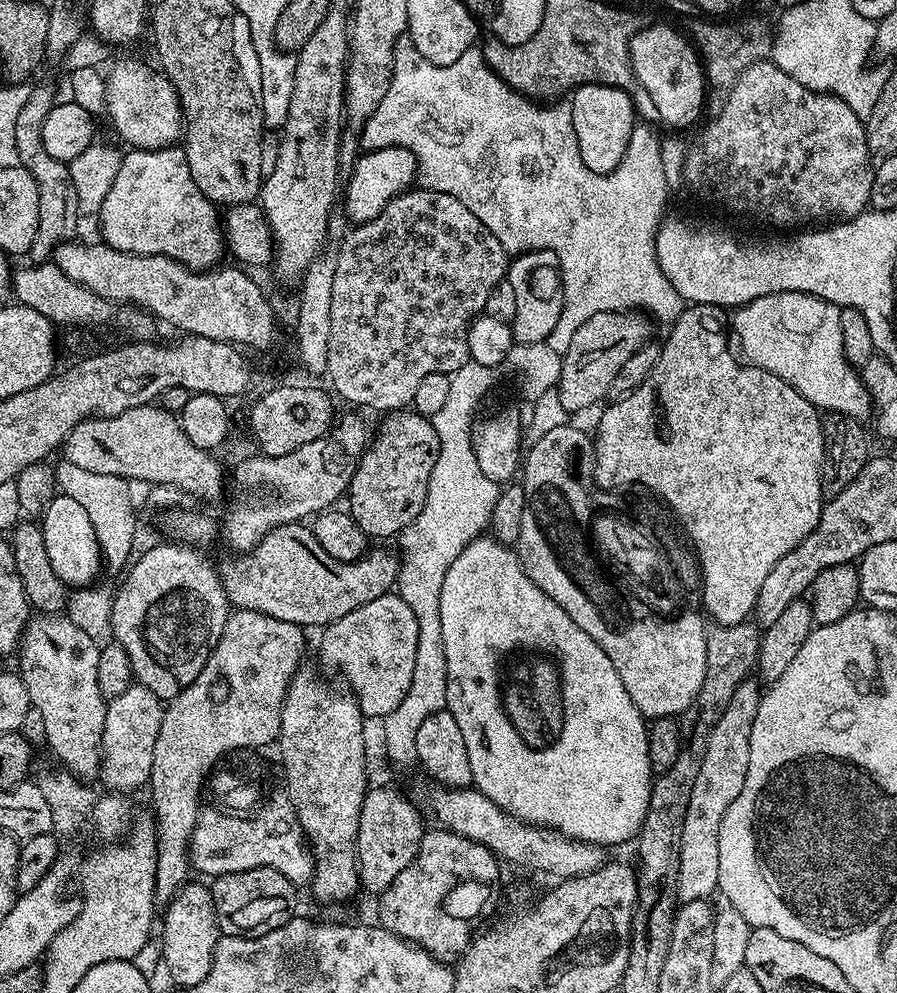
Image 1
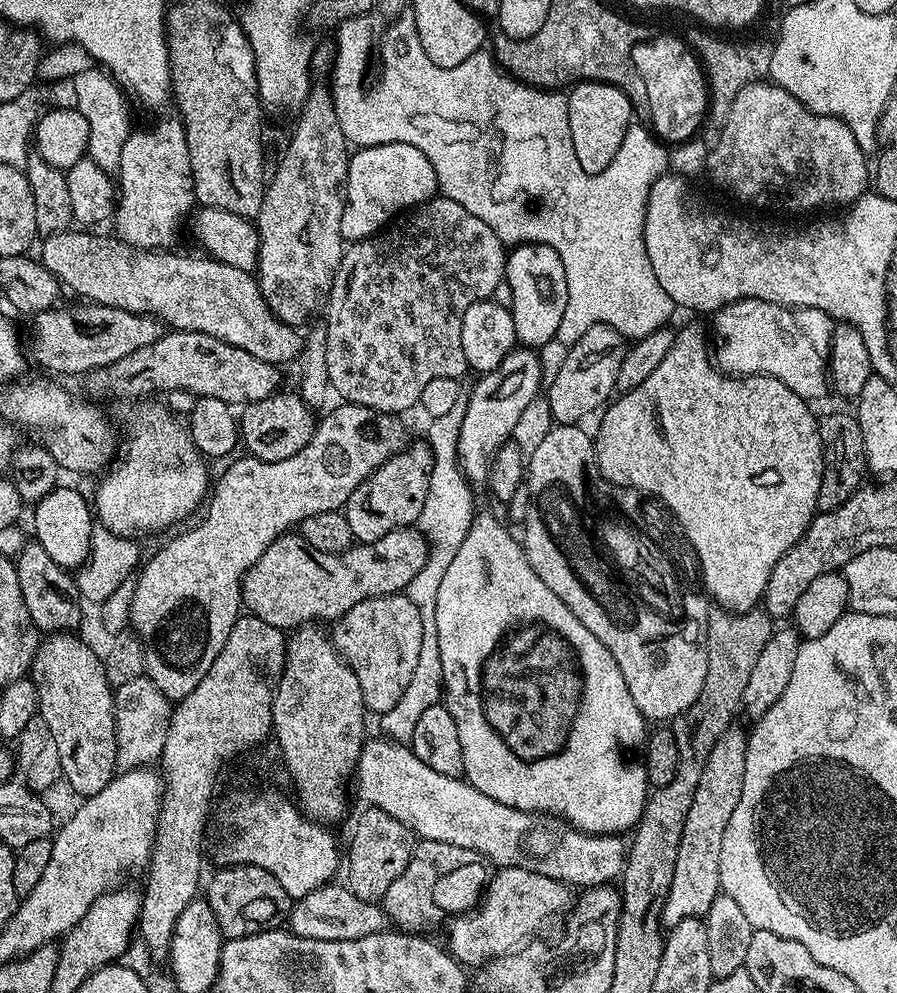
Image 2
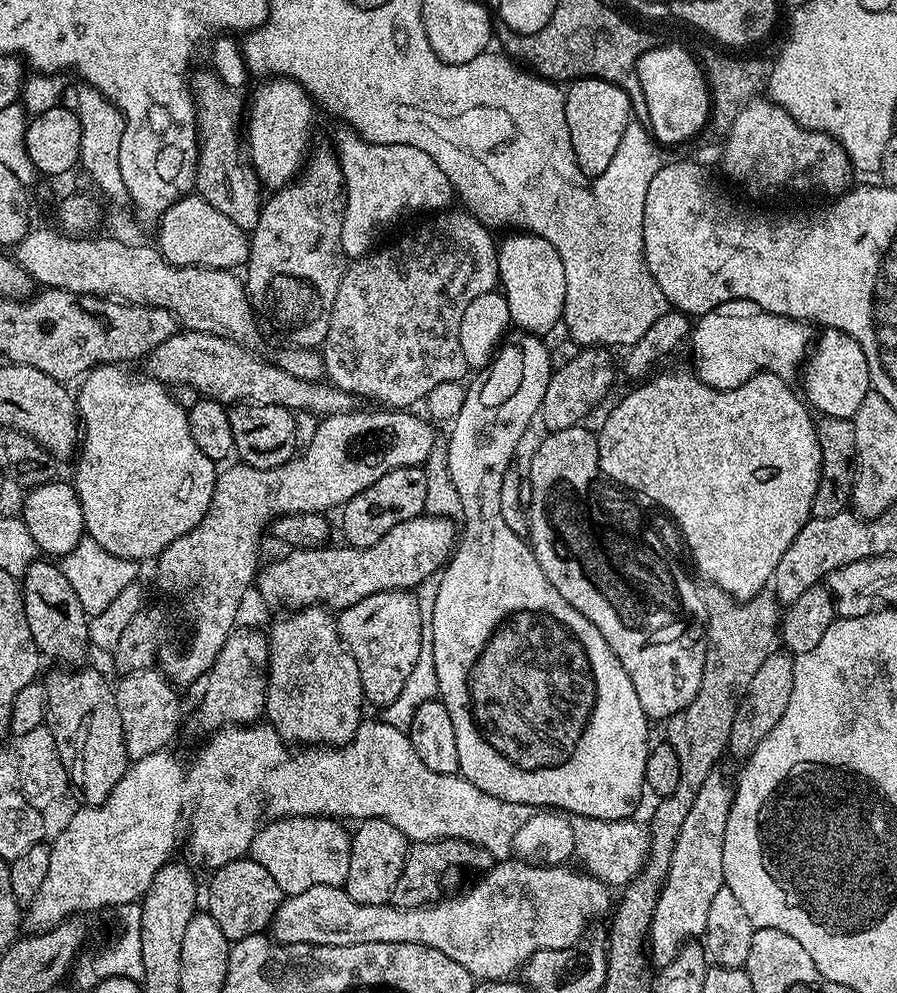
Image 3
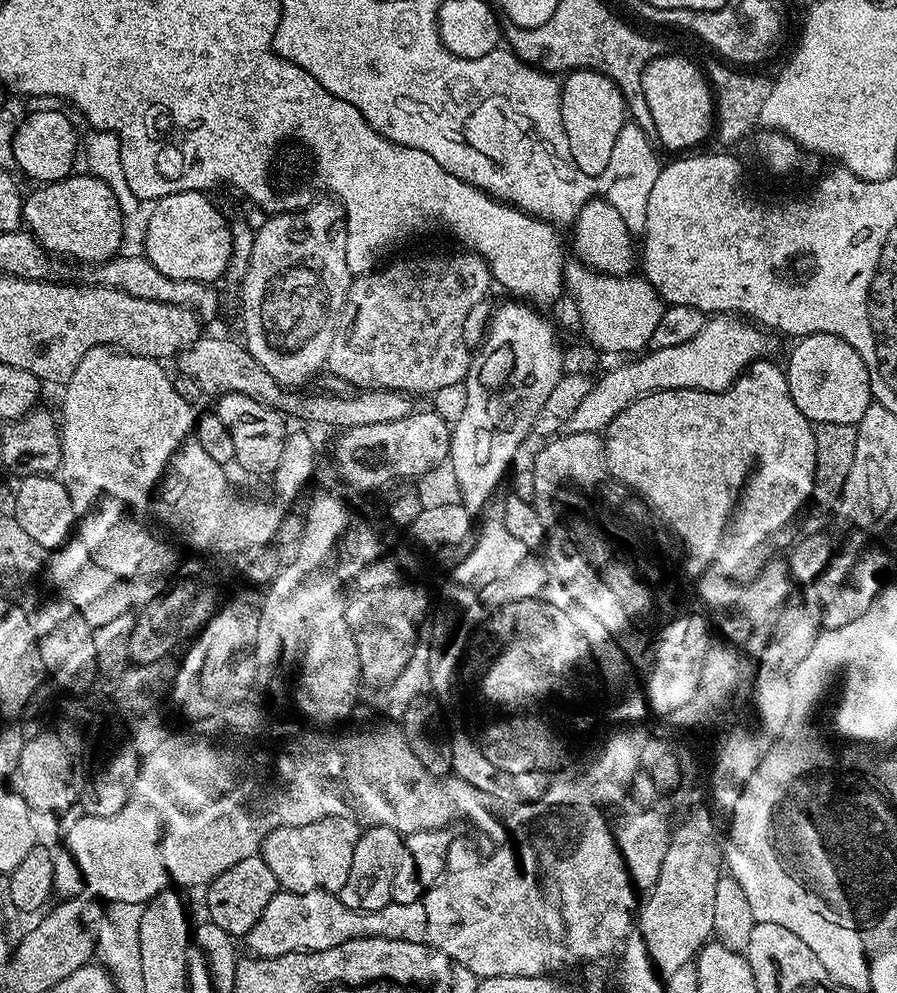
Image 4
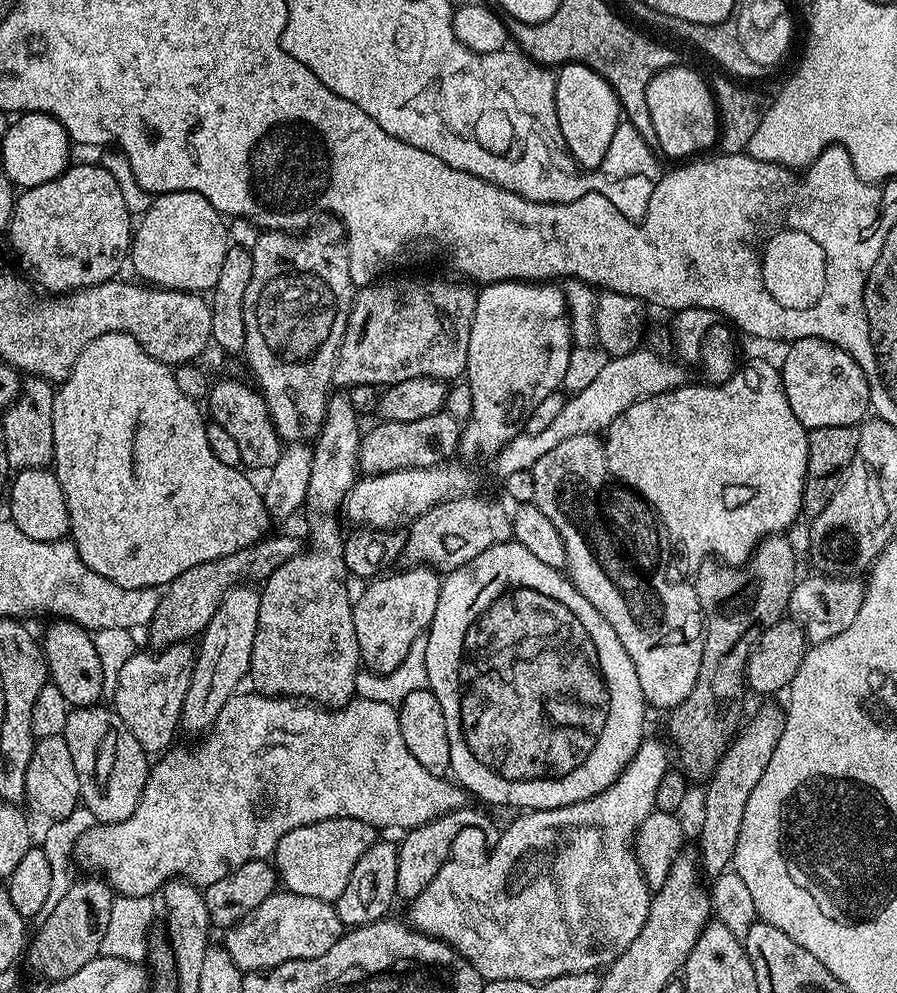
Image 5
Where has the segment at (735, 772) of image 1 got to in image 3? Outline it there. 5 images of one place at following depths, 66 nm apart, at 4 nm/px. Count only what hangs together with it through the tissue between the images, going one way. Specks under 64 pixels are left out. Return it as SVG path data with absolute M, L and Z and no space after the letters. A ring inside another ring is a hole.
M717 770L702 782L702 790L698 790L698 798L690 805L686 814L686 822L682 822L682 834L678 834L678 842L674 846L674 854L670 858L670 870L664 879L664 885L658 898L658 906L654 906L654 918L648 931L647 951L653 965L663 966L674 962L674 958L685 944L703 937L706 930L706 918L710 915L710 905L714 902L714 894L725 887L722 870L722 842L726 834L726 818L730 818L730 806L734 795L733 785Z

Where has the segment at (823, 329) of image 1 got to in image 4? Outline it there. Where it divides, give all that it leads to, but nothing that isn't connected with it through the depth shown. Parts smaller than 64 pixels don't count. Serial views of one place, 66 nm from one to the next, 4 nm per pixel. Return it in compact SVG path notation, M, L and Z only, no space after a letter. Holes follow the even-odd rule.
M712 314L705 319L702 330L682 346L654 348L637 355L629 364L612 368L600 381L593 383L578 410L571 414L564 432L603 433L626 406L652 392L693 388L703 392L724 392L768 348L769 333L736 314Z

